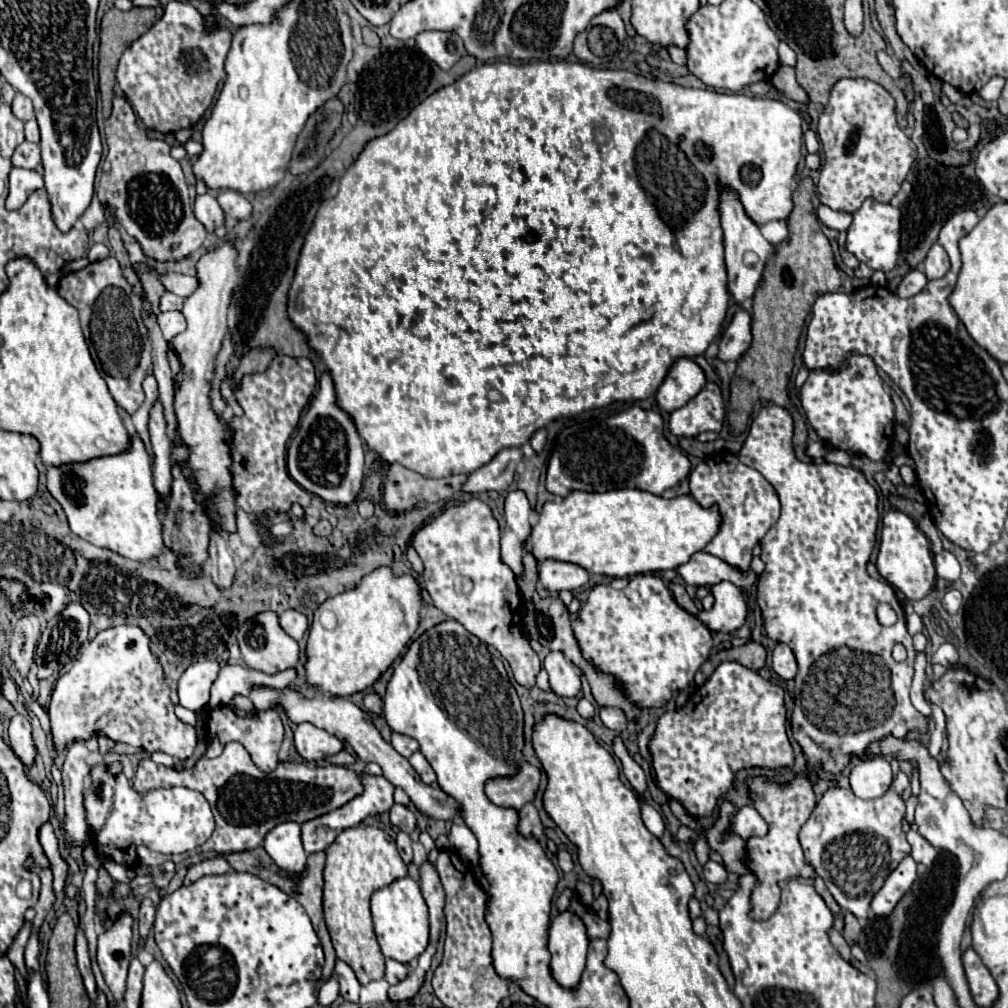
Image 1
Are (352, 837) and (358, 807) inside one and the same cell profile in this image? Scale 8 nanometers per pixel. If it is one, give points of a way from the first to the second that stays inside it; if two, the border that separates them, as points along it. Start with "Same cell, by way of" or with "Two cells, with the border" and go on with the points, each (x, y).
Two cells, with the border (324, 852), (343, 830), (362, 824)

